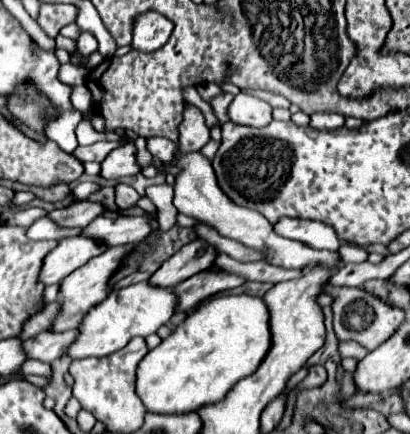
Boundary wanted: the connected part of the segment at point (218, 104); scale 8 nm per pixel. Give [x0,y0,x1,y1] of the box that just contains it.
[209,94,233,124]

